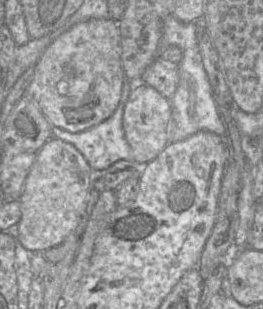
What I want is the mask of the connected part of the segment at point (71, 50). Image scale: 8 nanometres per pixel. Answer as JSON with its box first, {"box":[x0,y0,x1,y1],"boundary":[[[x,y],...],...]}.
{"box":[26,19,126,133],"boundary":[[[89,19],[75,24],[58,36],[35,64],[33,78],[26,89],[53,127],[71,133],[92,128],[107,120],[116,110],[126,78],[121,61],[120,32],[113,19]]]}

